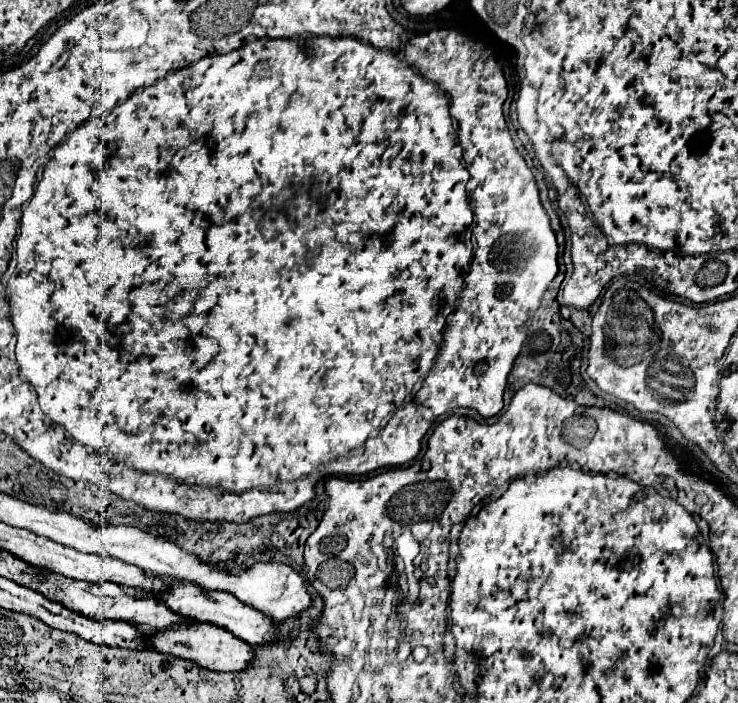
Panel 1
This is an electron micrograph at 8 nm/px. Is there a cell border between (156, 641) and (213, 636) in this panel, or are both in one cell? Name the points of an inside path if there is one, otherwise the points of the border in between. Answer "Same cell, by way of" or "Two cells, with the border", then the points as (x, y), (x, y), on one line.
Same cell, by way of (194, 637)

